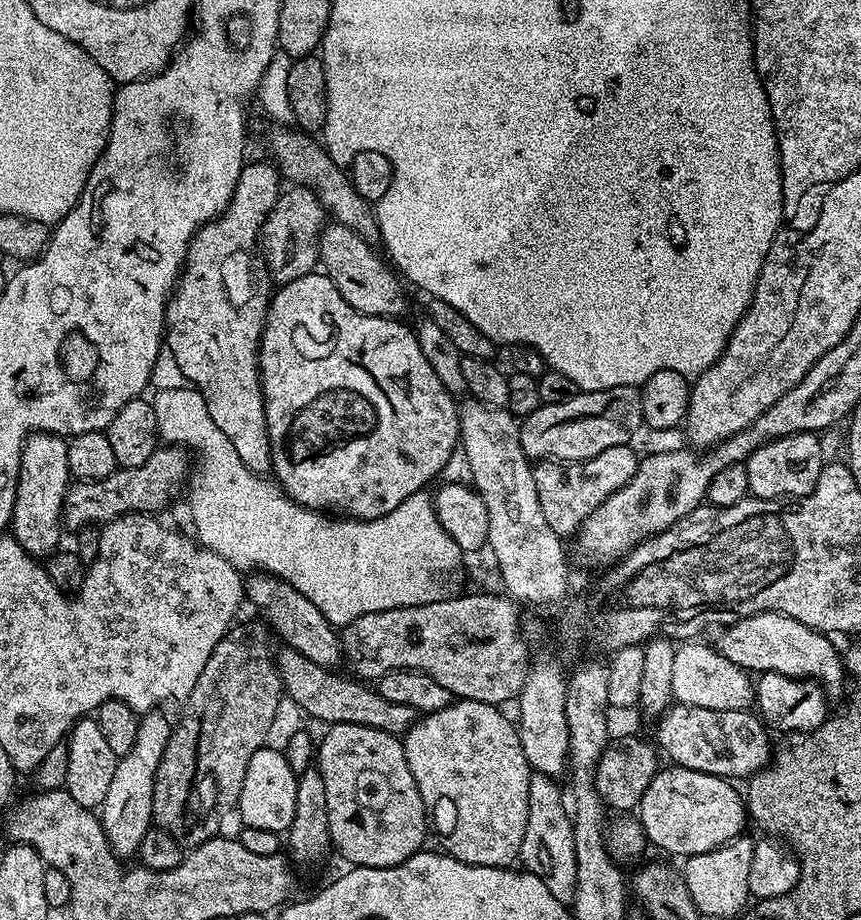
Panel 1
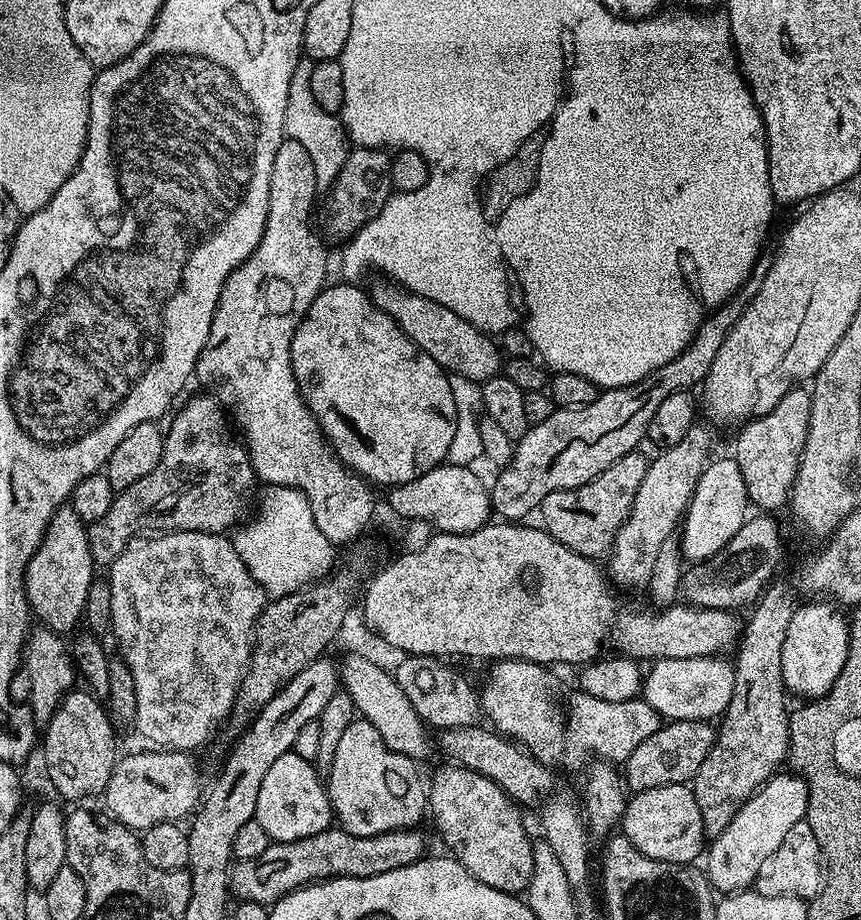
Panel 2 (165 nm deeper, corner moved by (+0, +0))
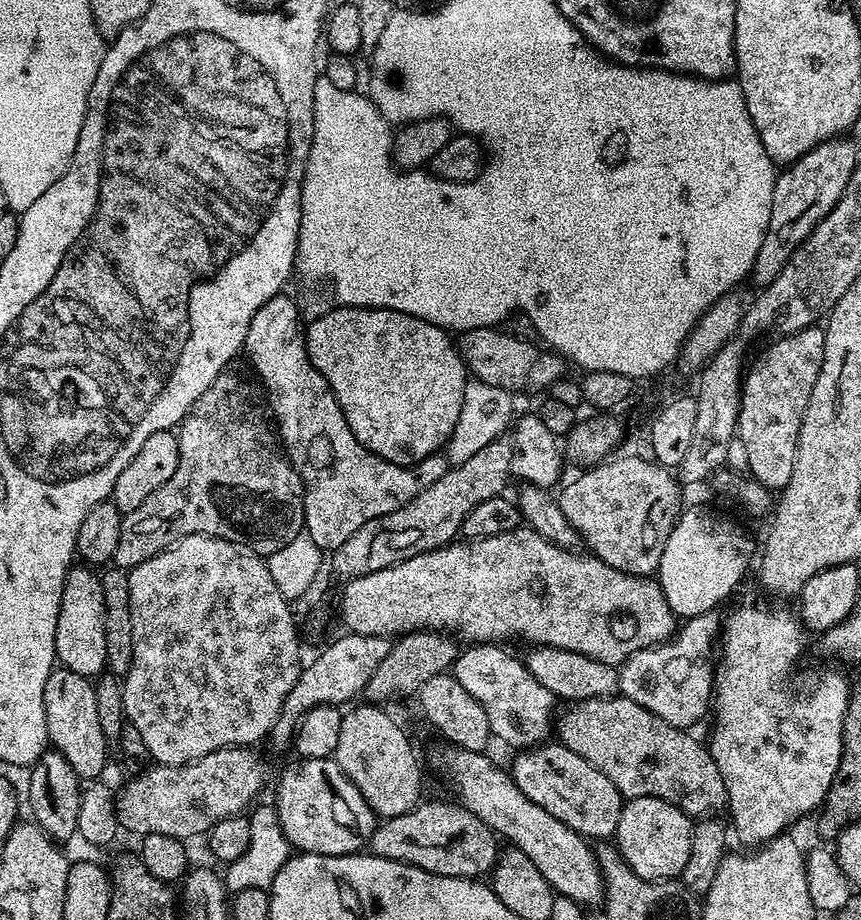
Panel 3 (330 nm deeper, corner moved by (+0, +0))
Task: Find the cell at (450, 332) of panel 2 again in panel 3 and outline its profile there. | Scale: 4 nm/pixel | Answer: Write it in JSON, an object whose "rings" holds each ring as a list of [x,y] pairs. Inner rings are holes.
{"rings":[[[499,327],[475,328],[459,337],[458,347],[464,358],[464,365],[475,379],[490,382],[513,394],[519,392],[547,393],[552,383],[566,376],[566,361],[563,356],[539,346],[531,340],[519,340]]]}

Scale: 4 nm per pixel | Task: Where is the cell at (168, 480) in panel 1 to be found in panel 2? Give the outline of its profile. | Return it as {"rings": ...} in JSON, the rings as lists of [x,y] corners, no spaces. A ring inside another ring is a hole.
{"rings":[[[199,395],[193,400],[186,401],[181,406],[180,413],[173,418],[172,425],[166,428],[164,450],[158,466],[154,466],[154,470],[150,470],[146,478],[138,478],[134,486],[126,486],[126,490],[118,492],[112,499],[110,510],[106,510],[102,518],[87,525],[93,564],[110,566],[116,561],[118,554],[122,554],[129,540],[149,530],[224,534],[229,531],[228,527],[231,529],[237,523],[235,520],[240,516],[244,495],[251,490],[252,484],[254,485],[252,463],[248,457],[247,447],[234,435],[234,428],[224,405],[219,404],[213,396]]]}

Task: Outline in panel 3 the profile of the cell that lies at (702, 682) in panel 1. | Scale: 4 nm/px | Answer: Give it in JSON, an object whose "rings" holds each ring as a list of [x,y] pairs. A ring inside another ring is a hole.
{"rings":[[[679,631],[672,639],[662,644],[653,644],[651,648],[638,650],[619,665],[619,695],[638,702],[646,710],[650,710],[658,718],[670,722],[670,726],[691,729],[704,715],[709,715],[710,705],[714,700],[714,641],[708,634],[682,634]]]}

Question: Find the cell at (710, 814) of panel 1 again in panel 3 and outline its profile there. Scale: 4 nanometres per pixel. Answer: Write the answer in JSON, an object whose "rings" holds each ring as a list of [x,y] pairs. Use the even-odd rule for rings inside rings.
{"rings":[[[639,796],[633,800],[625,799],[614,843],[630,870],[638,874],[638,878],[670,880],[679,877],[690,858],[693,823],[693,817],[662,798]]]}

